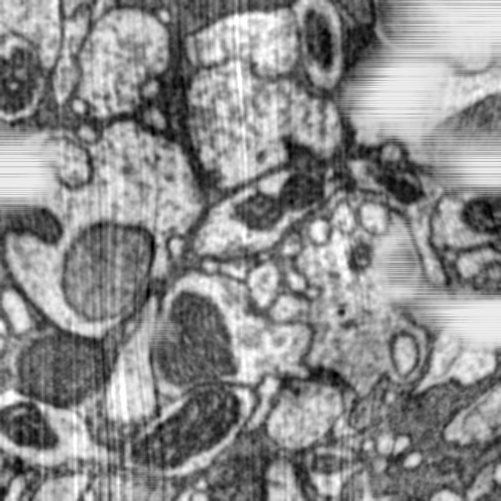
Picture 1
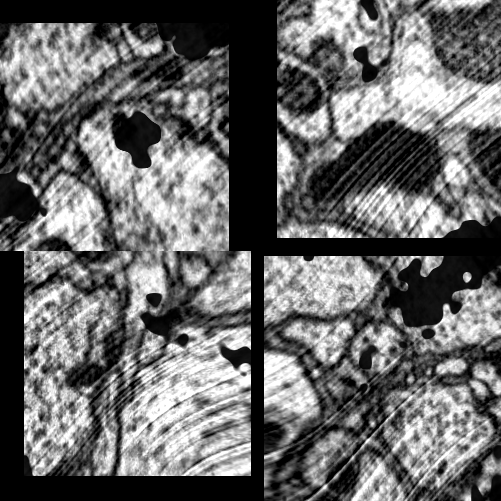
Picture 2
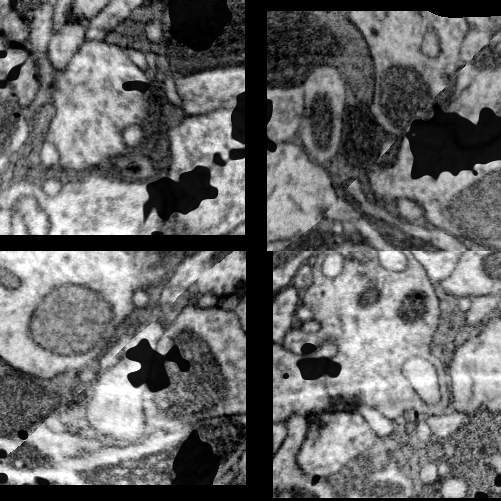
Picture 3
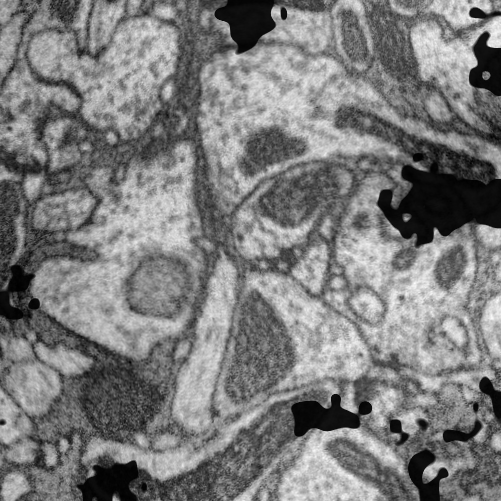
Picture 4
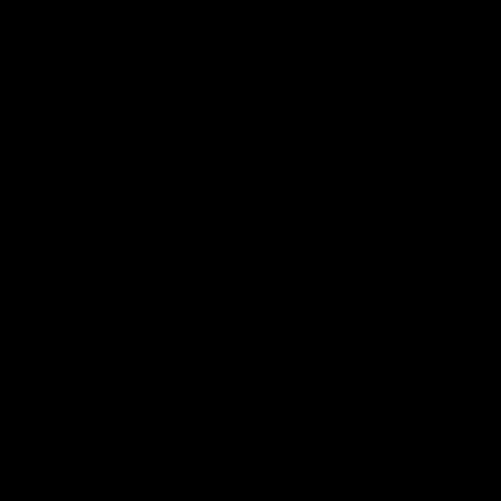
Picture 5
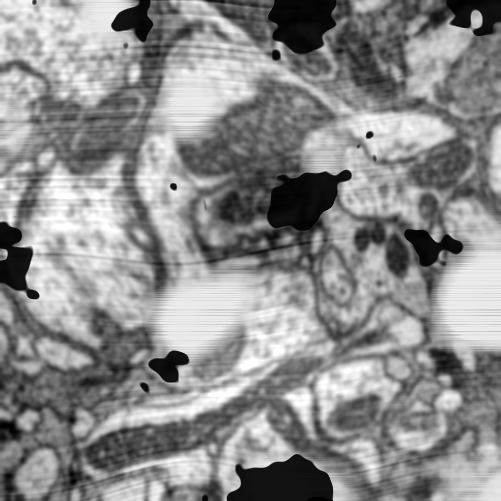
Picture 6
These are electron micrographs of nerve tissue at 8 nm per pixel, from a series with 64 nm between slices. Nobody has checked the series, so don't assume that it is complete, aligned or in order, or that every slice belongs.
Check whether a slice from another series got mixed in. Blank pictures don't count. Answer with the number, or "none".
2

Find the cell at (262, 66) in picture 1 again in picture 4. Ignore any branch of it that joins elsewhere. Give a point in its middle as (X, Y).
(313, 30)

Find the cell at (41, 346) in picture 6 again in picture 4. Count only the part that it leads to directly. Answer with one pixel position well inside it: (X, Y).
(68, 362)

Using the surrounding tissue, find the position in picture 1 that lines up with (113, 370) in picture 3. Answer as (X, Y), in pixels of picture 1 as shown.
(125, 340)

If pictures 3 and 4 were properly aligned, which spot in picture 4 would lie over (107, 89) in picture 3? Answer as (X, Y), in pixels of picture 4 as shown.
(145, 59)

